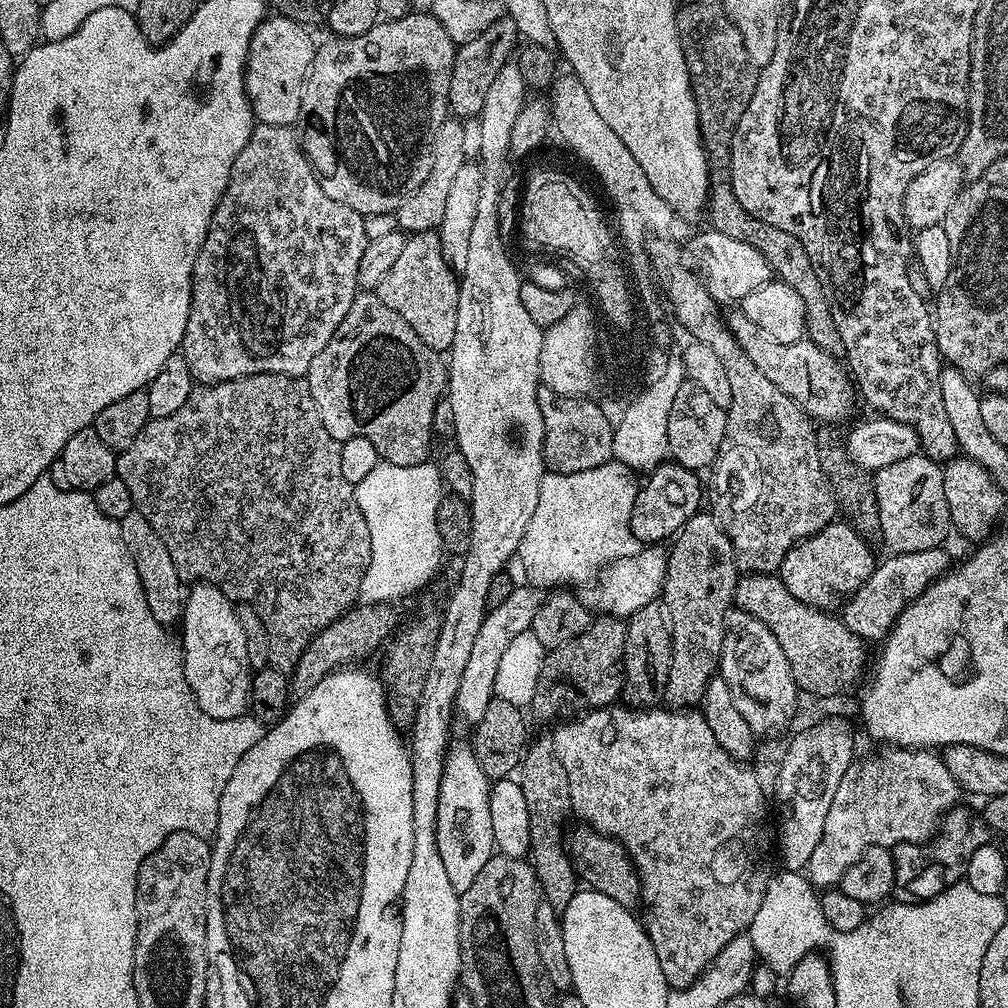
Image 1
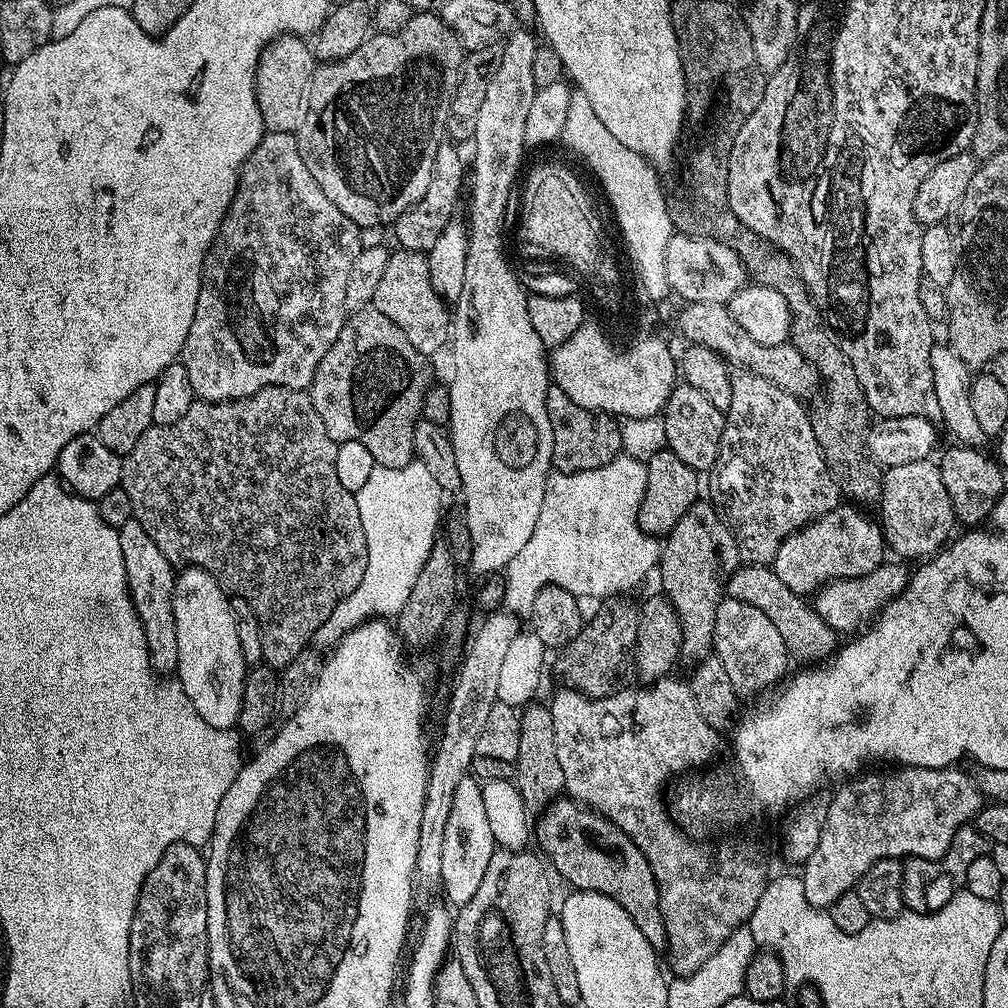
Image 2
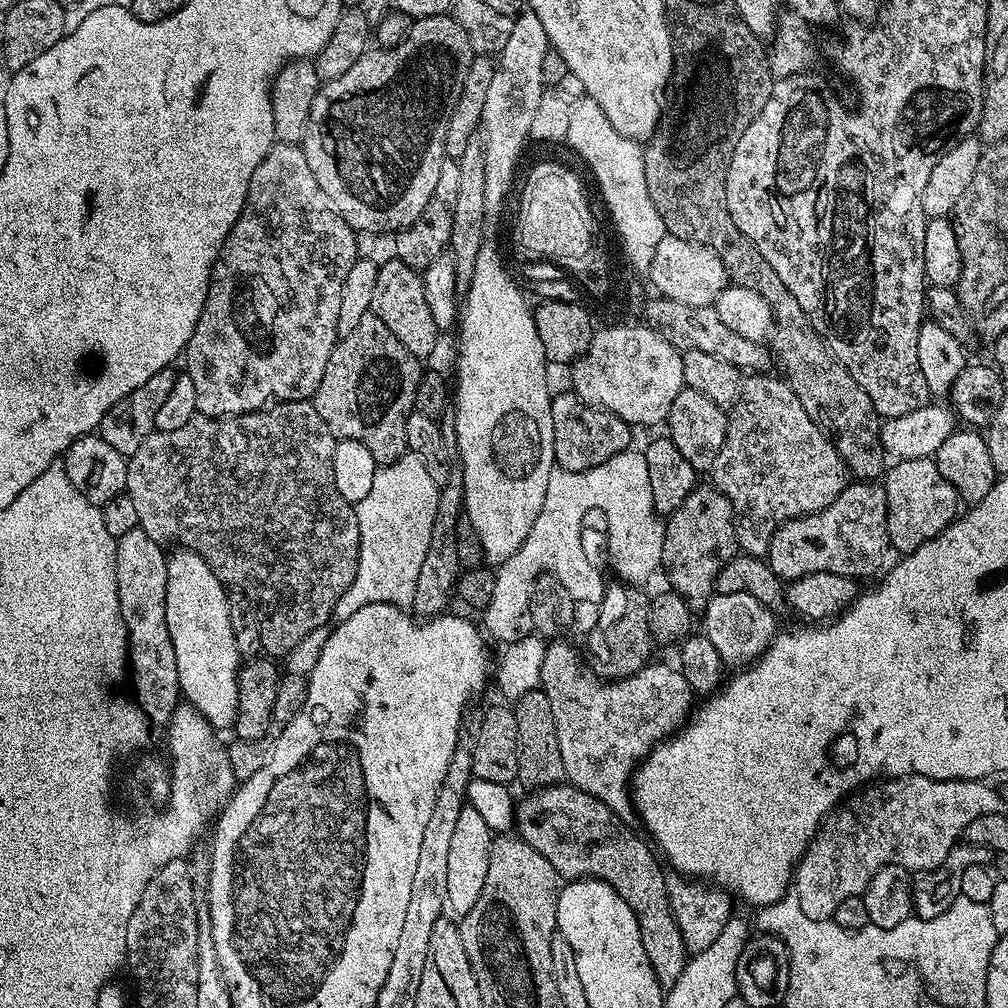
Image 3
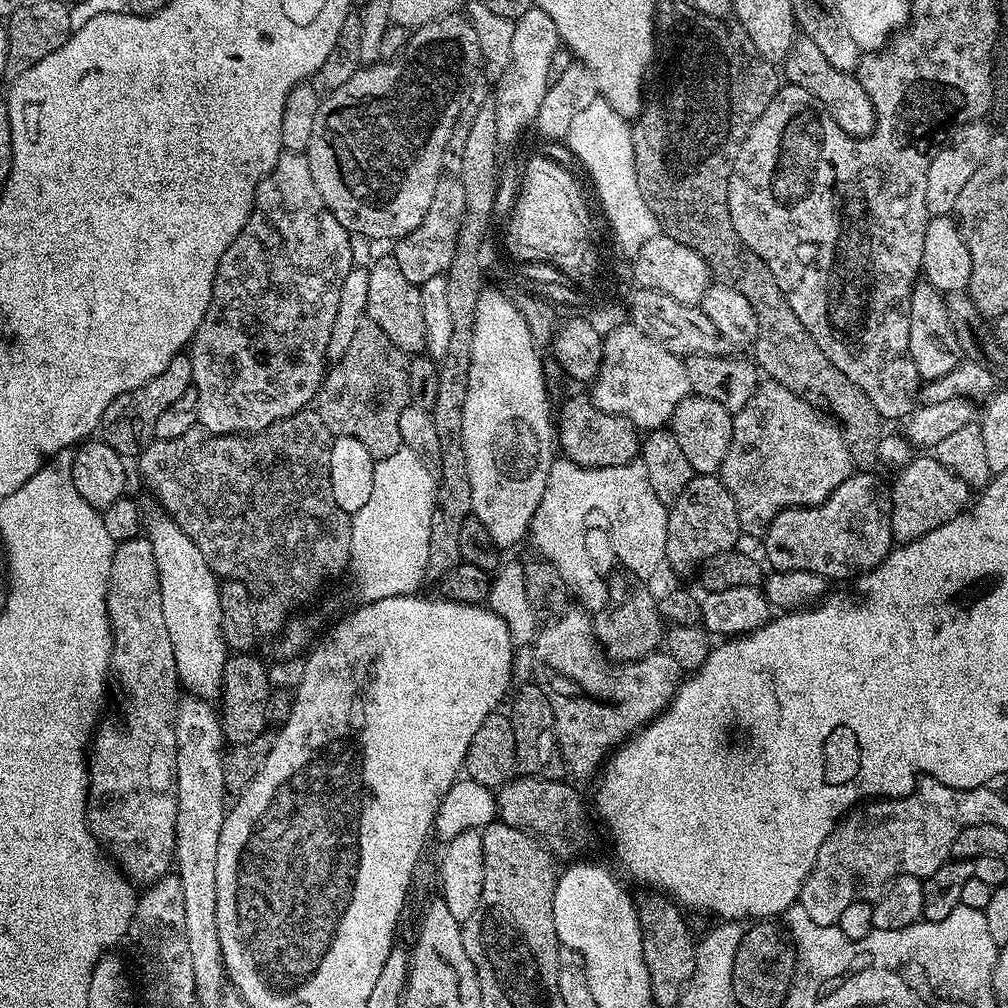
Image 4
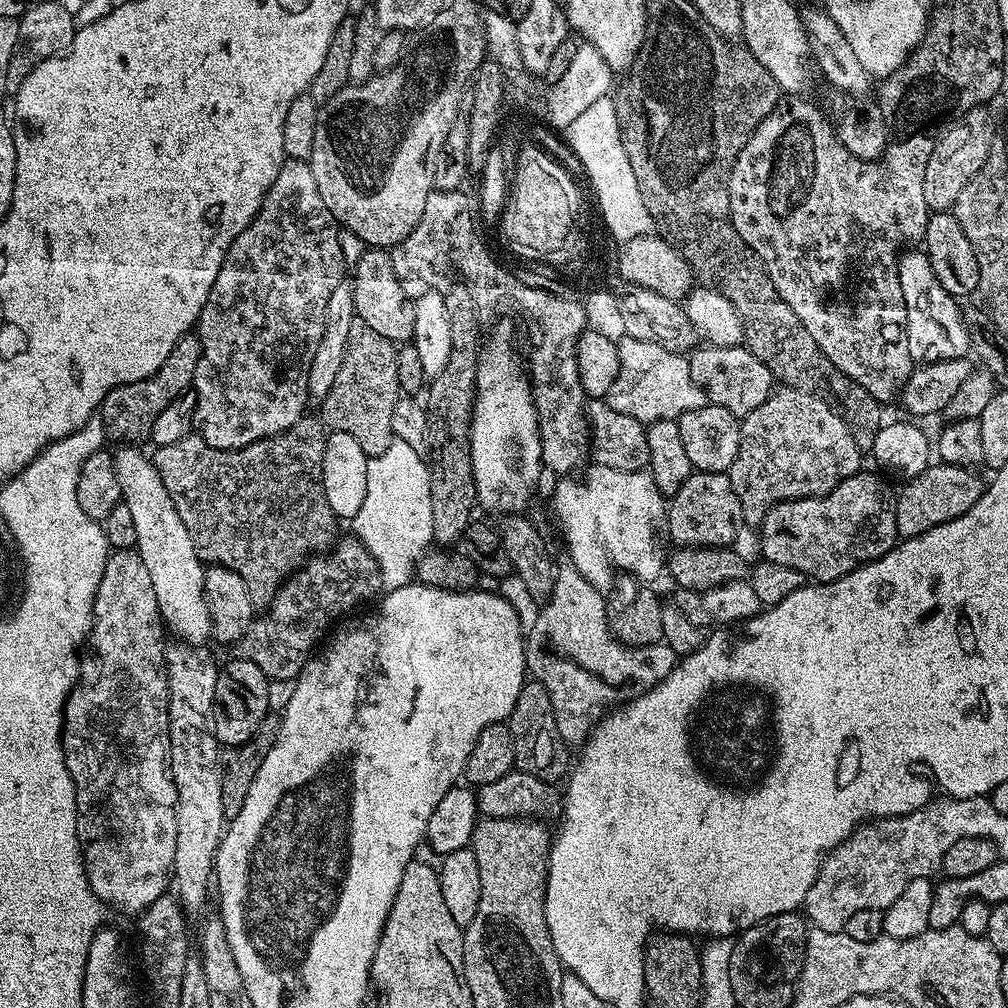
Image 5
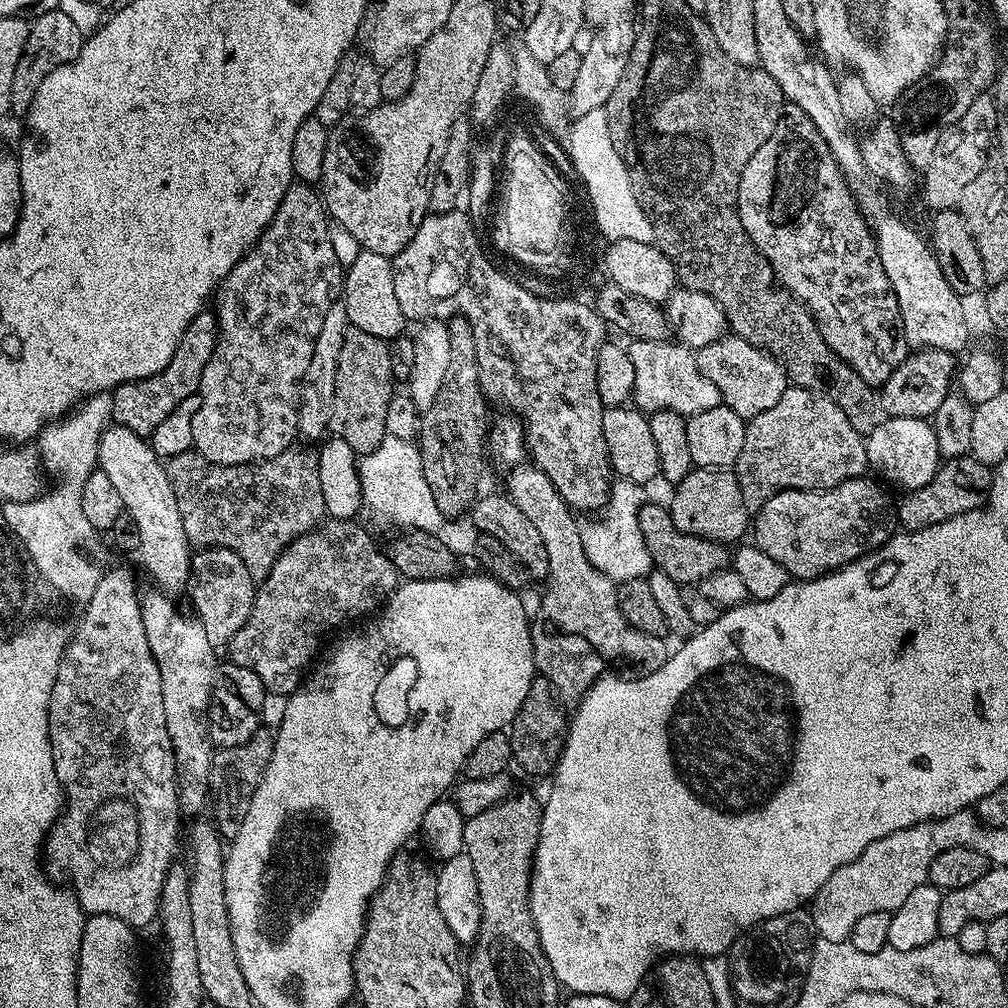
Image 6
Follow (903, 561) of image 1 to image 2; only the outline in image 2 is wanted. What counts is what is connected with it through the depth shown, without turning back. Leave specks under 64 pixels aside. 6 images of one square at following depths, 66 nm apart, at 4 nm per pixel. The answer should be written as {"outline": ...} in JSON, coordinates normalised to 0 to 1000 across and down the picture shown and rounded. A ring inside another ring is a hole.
{"outline":[[[878,558],[863,565],[863,569],[839,571],[835,575],[824,575],[821,579],[816,579],[808,588],[808,602],[811,609],[830,629],[852,628],[858,621],[864,620],[871,608],[900,581],[903,570],[902,561],[897,558],[889,559],[893,560]]]}

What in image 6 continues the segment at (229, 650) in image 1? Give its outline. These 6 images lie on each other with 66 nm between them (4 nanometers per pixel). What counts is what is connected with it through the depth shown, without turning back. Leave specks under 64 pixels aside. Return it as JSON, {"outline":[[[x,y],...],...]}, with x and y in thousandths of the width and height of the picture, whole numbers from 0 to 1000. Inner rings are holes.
{"outline":[[[118,423],[103,426],[97,442],[98,467],[109,474],[121,493],[126,512],[137,521],[139,547],[137,555],[151,570],[156,584],[176,589],[188,582],[190,569],[191,545],[181,522],[181,510],[177,510],[177,494],[173,494],[173,482],[169,482],[166,463],[160,453],[153,450],[150,439],[144,434]]]}

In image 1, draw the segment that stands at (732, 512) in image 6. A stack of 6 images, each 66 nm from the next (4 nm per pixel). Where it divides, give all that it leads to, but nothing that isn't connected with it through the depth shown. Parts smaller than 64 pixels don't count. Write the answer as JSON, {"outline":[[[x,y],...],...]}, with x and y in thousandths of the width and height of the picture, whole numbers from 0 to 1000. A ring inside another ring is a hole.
{"outline":[[[702,506],[684,514],[665,543],[657,598],[667,623],[667,656],[659,690],[668,703],[683,704],[693,699],[700,681],[711,670],[718,619],[730,593],[732,564],[724,534]]]}

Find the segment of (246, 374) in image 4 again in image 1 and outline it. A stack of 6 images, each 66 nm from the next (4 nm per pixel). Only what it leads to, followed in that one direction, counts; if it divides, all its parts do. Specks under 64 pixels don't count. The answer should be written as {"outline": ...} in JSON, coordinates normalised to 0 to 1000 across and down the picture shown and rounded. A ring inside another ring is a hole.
{"outline":[[[255,122],[251,126],[244,145],[240,145],[240,153],[236,153],[236,157],[232,157],[226,184],[210,213],[204,240],[200,240],[200,248],[196,248],[196,256],[192,260],[188,315],[185,319],[185,331],[181,342],[181,351],[185,355],[185,363],[188,367],[191,378],[198,383],[227,381],[229,377],[265,369],[281,373],[305,374],[308,359],[315,352],[315,347],[319,347],[319,343],[323,343],[323,339],[327,339],[331,327],[335,327],[339,315],[343,315],[343,308],[347,308],[353,295],[355,260],[359,260],[359,248],[366,240],[361,231],[361,217],[362,215],[347,208],[347,204],[339,204],[339,200],[331,200],[331,196],[327,196],[327,192],[323,192],[323,188],[319,188],[317,177],[310,170],[310,165],[306,162],[305,155],[302,154],[302,148],[293,126]]]}

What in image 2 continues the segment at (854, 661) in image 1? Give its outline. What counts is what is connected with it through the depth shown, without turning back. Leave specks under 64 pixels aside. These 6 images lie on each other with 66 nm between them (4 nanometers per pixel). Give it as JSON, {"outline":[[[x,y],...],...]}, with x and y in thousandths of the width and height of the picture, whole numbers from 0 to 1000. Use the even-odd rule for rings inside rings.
{"outline":[[[735,559],[720,580],[721,594],[732,597],[744,597],[744,601],[756,605],[772,629],[776,629],[776,637],[782,642],[783,648],[790,651],[794,657],[816,657],[830,646],[831,629],[820,617],[811,609],[809,602],[799,592],[793,591],[776,573],[772,573],[770,566],[761,560]]]}

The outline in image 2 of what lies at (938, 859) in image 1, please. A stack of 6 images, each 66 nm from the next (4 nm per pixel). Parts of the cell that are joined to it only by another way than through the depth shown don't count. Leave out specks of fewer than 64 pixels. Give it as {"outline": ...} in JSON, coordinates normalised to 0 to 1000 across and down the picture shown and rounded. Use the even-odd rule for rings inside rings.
{"outline":[[[967,819],[951,821],[946,827],[944,837],[936,853],[920,853],[910,849],[900,850],[896,854],[895,883],[898,902],[907,905],[933,905],[946,887],[957,880],[956,872],[962,857],[967,852],[981,848],[982,835]]]}

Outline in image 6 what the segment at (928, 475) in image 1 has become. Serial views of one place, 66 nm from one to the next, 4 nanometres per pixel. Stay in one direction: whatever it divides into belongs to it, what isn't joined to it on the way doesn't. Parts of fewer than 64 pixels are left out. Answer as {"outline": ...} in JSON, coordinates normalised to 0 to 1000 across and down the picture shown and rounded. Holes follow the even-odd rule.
{"outline":[[[962,450],[938,455],[927,474],[919,478],[919,482],[904,485],[898,491],[901,493],[892,497],[892,523],[902,528],[914,528],[919,522],[938,520],[942,514],[973,503],[981,495],[985,471],[985,465],[981,461],[970,458]]]}

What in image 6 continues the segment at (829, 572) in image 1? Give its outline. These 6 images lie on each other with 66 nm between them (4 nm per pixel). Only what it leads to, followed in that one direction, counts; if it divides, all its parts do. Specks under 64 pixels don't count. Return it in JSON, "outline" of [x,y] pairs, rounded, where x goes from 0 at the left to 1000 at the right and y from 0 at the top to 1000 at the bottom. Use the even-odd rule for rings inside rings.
{"outline":[[[860,471],[848,472],[845,476],[835,478],[826,484],[813,488],[797,488],[785,484],[782,488],[773,488],[765,492],[748,512],[748,528],[750,524],[749,543],[756,545],[772,562],[782,567],[783,572],[790,575],[807,575],[820,567],[829,567],[843,558],[855,554],[861,548],[879,540],[891,527],[891,504],[883,493],[877,489],[876,479],[868,480]]]}

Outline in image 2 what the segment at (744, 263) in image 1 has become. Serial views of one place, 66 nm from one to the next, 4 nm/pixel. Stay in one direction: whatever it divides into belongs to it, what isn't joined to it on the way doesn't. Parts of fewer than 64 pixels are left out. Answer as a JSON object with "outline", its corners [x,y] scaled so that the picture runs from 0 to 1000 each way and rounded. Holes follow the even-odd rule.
{"outline":[[[669,232],[661,244],[661,268],[663,279],[671,283],[672,291],[678,291],[688,303],[692,300],[721,302],[723,296],[738,285],[744,271],[734,259],[734,253],[724,244],[699,234]]]}

